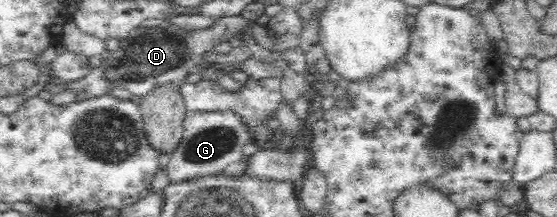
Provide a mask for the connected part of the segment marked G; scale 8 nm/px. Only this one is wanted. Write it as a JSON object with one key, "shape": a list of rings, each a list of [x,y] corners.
{"shape":[[[186,111],[183,138],[166,167],[170,182],[177,184],[199,176],[226,173],[243,158],[241,147],[254,141],[252,135],[251,129],[235,111]]]}

